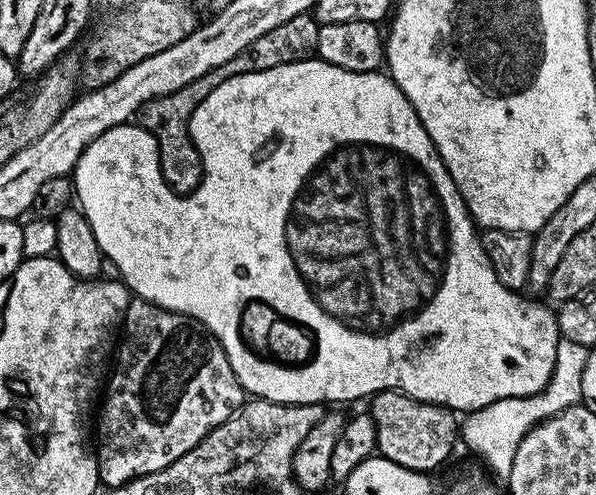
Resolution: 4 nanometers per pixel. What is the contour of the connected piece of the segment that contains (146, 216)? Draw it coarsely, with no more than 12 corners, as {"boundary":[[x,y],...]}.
{"boundary":[[387,74],[216,83],[191,195],[74,180],[137,299],[249,396],[530,397],[511,291]]}

